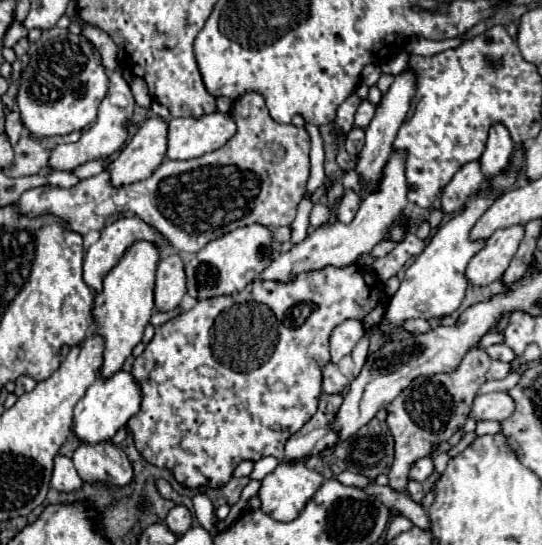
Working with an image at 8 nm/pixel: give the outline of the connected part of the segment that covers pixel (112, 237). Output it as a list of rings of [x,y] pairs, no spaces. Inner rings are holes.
[[[119,217],[117,221],[107,225],[101,231],[99,241],[93,243],[83,257],[83,281],[95,293],[99,293],[99,289],[103,287],[103,277],[111,271],[111,267],[115,267],[127,247],[137,239],[153,241],[159,247],[163,245],[161,237],[137,217]]]

